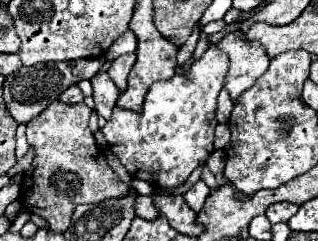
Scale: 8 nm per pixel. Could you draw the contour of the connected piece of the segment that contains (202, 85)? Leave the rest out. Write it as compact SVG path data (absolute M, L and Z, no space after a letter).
M210 45L206 53L192 63L188 73L174 75L168 81L156 81L146 95L142 113L114 107L102 133L112 153L132 177L156 187L160 185L162 189L176 189L200 163L208 161L214 151L214 127L218 125L216 99L224 87L228 63L228 57L218 45Z

